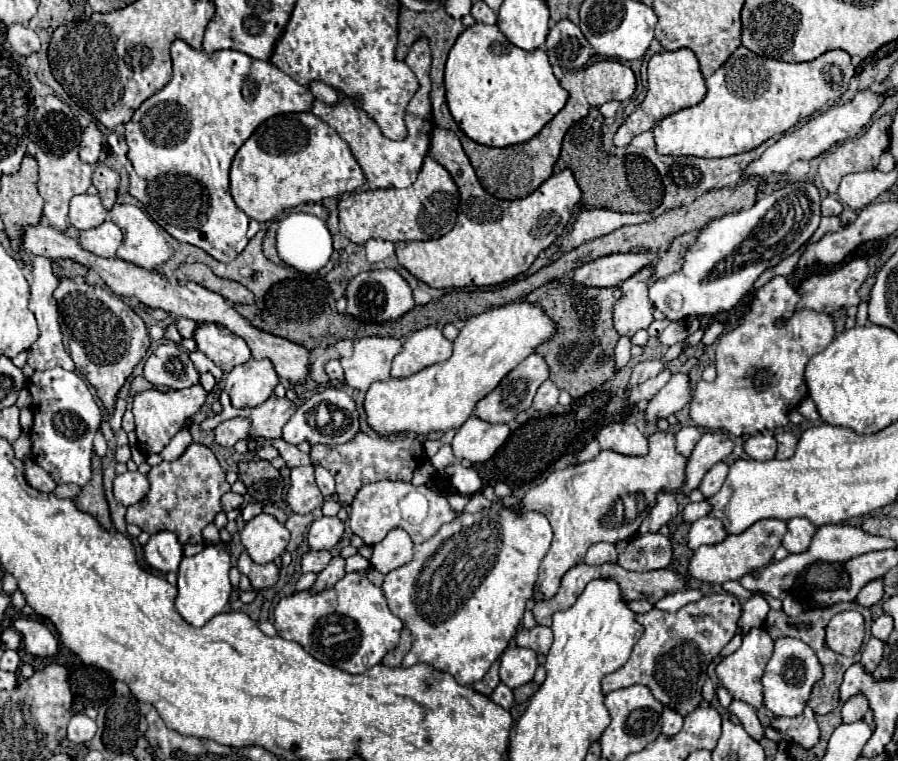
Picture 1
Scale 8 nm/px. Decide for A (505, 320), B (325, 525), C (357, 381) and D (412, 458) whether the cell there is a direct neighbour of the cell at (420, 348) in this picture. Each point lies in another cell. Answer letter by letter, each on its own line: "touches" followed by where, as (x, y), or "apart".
A: touches (426, 367)
B: apart
C: touches (394, 357)
D: apart

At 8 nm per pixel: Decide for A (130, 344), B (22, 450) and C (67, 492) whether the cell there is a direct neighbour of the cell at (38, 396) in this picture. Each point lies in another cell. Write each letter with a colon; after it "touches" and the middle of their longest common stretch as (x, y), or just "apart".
A: touches (81, 374)
B: touches (31, 445)
C: touches (70, 483)

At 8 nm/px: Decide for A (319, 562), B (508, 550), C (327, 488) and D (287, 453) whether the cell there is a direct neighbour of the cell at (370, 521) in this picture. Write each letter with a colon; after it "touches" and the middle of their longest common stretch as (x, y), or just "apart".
A: apart
B: touches (437, 530)
C: apart
D: apart

